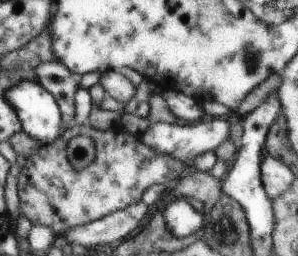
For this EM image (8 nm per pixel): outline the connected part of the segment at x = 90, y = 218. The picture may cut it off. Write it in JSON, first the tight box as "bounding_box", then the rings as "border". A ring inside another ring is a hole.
{"bounding_box":[17,122,187,235],"border":[[[119,122],[105,131],[75,123],[64,127],[56,139],[40,145],[25,158],[24,166],[17,175],[19,211],[31,225],[49,227],[55,235],[64,234],[131,206],[152,185],[174,184],[187,171],[186,165],[180,160],[148,147],[139,135],[124,132]],[[76,136],[91,137],[95,147],[92,161],[77,170],[71,166],[65,152],[67,141]]]}

